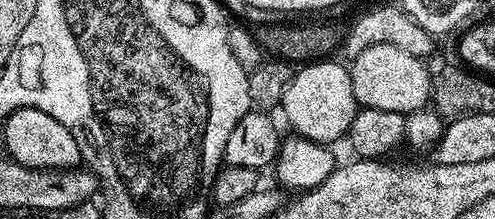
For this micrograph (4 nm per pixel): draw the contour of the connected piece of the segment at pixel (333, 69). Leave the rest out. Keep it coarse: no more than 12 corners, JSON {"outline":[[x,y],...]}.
{"outline":[[301,65],[282,111],[295,133],[335,144],[358,109],[347,65]]}

